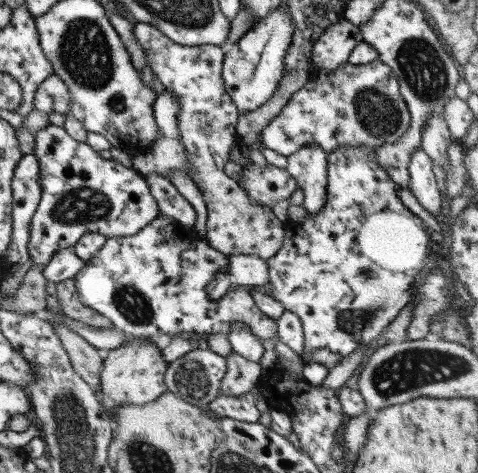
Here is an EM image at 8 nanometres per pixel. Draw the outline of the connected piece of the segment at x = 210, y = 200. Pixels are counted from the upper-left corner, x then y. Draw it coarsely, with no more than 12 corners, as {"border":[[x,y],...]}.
{"border":[[138,22],[155,84],[178,102],[205,240],[265,261],[283,222],[224,175],[237,109],[225,48],[182,46]]}

